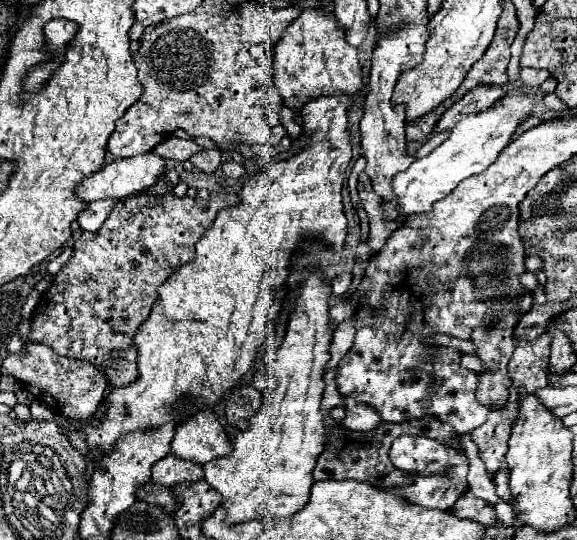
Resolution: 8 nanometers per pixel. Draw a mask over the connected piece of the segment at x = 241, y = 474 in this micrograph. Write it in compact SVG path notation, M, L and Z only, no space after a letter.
M312 271L300 281L302 295L290 311L284 341L264 359L270 375L276 379L274 389L262 391L264 407L248 419L250 427L232 439L232 453L204 465L206 481L222 495L228 511L228 523L242 523L260 517L290 517L308 503L314 483L312 471L324 449L324 415L320 401L324 393L324 369L330 361L330 291L324 287L324 275Z

